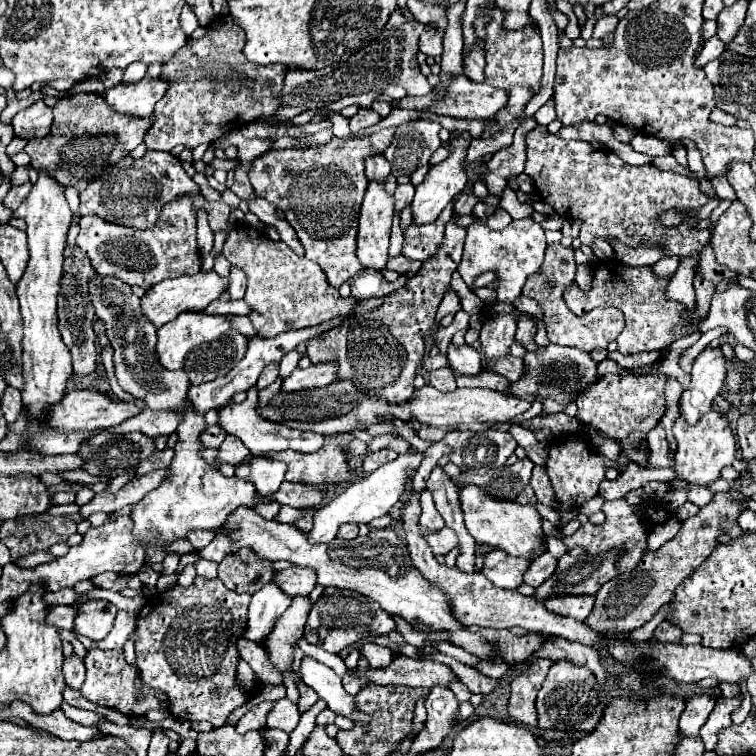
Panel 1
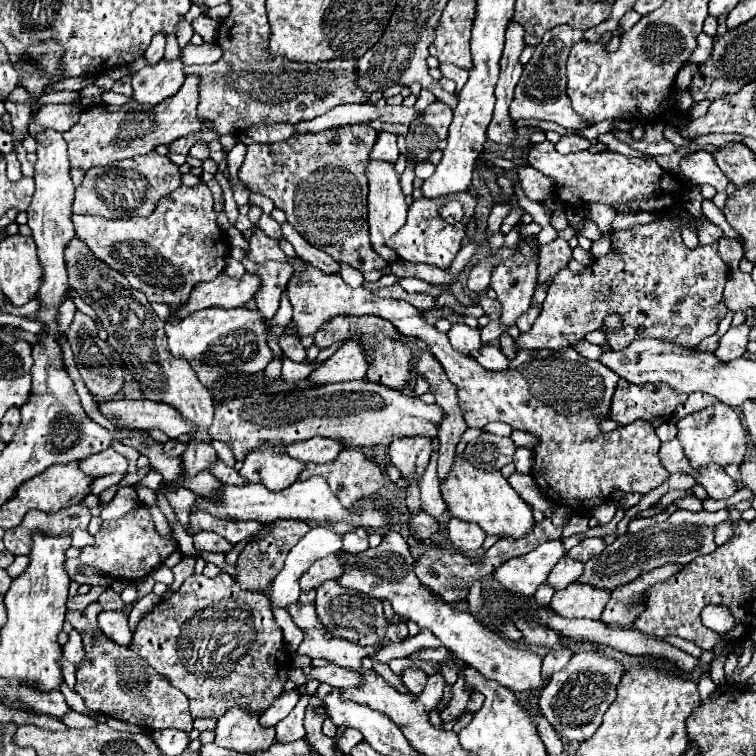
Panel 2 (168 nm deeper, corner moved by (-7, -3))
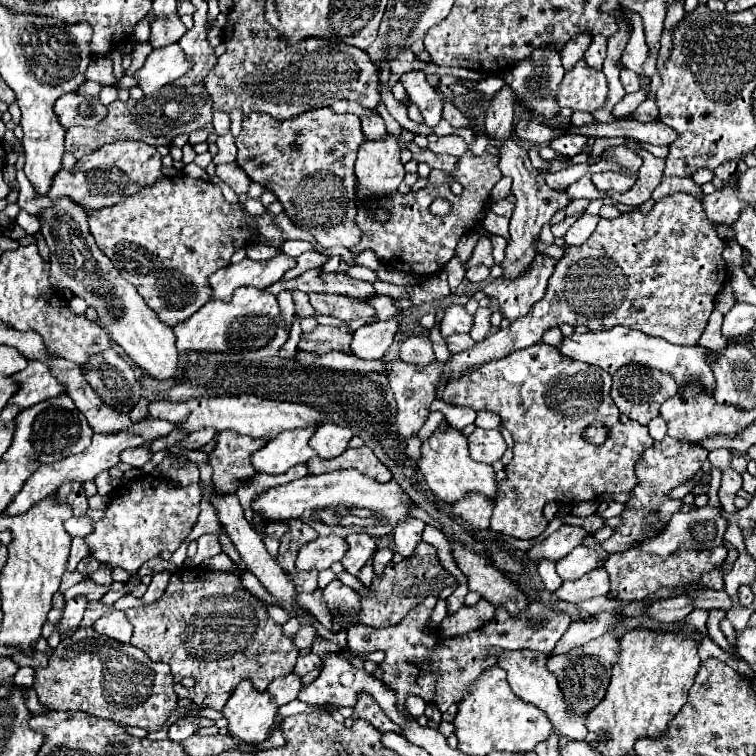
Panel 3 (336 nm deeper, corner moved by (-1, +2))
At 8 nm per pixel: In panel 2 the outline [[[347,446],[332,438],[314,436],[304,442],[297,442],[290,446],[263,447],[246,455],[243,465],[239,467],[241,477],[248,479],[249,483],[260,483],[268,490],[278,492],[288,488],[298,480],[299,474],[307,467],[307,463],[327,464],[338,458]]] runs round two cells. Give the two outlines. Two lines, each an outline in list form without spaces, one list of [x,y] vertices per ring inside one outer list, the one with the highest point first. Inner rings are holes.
[[[314,436],[304,442],[282,447],[291,458],[305,463],[313,462],[317,464],[333,462],[338,458],[340,452],[347,448],[342,442],[321,436]]]
[[[282,446],[263,447],[246,455],[239,473],[249,483],[260,483],[278,492],[296,482],[305,467],[307,463],[291,458]]]

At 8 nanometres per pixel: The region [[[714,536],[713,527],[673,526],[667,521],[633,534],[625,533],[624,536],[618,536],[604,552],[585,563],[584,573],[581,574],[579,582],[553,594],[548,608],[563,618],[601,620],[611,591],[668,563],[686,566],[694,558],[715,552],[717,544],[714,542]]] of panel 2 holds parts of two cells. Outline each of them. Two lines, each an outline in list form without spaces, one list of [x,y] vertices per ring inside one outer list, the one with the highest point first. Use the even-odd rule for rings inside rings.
[[[660,522],[640,530],[639,532],[618,536],[604,552],[585,563],[584,573],[579,578],[580,583],[595,586],[605,590],[615,590],[623,584],[629,584],[655,568],[678,563],[686,566],[694,558],[711,554],[717,550],[714,542],[715,530],[708,526],[673,526],[670,522]]]
[[[575,582],[553,594],[548,606],[554,613],[568,619],[601,620],[611,590]]]

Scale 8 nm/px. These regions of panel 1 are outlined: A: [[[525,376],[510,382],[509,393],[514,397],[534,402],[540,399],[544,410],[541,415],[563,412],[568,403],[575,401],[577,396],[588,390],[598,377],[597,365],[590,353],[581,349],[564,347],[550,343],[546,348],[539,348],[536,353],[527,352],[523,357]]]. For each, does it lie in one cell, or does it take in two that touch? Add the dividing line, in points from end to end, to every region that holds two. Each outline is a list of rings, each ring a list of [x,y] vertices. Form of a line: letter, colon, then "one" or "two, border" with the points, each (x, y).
A: one

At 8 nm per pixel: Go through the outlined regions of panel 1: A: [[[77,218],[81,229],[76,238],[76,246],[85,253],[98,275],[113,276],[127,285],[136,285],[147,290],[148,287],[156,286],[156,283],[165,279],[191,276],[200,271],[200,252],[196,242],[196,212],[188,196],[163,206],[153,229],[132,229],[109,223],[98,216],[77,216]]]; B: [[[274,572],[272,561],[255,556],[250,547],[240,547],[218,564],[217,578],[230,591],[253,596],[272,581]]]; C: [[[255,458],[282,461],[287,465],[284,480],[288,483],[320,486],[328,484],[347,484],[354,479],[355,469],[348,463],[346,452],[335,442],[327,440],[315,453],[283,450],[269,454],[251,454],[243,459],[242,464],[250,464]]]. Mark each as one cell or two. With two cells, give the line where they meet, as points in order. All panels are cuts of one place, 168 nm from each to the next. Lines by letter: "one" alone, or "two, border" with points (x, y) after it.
A: one
B: one
C: one

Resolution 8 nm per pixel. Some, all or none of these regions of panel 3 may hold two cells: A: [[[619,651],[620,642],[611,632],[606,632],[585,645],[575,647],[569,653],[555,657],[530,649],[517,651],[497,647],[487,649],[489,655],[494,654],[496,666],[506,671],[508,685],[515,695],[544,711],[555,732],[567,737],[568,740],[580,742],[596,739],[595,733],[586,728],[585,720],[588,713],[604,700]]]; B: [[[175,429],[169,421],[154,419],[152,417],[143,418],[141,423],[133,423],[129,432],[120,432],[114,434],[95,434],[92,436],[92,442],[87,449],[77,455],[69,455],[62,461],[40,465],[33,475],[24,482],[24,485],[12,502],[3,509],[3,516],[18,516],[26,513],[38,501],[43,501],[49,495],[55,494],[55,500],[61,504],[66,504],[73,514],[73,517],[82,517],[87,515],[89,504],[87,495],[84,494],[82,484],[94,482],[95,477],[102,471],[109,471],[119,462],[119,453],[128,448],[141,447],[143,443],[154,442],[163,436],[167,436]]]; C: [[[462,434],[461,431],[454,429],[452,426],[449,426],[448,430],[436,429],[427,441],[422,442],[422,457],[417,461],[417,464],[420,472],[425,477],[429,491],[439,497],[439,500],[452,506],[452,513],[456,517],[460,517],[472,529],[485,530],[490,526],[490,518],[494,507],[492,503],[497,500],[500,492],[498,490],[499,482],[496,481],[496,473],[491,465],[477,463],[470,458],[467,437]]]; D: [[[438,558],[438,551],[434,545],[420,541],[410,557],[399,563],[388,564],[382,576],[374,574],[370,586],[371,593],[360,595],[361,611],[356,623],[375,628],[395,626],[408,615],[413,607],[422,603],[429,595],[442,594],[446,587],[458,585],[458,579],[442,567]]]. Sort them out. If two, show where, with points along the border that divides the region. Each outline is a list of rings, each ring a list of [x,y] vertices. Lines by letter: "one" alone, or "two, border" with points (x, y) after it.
A: two, border (549, 657), (545, 662), (545, 667), (557, 680), (567, 711), (570, 714), (586, 716)
B: two, border (81, 484), (75, 481), (64, 483), (56, 490), (55, 494)
C: two, border (491, 503), (483, 495), (471, 494), (457, 500), (452, 506)
D: one

